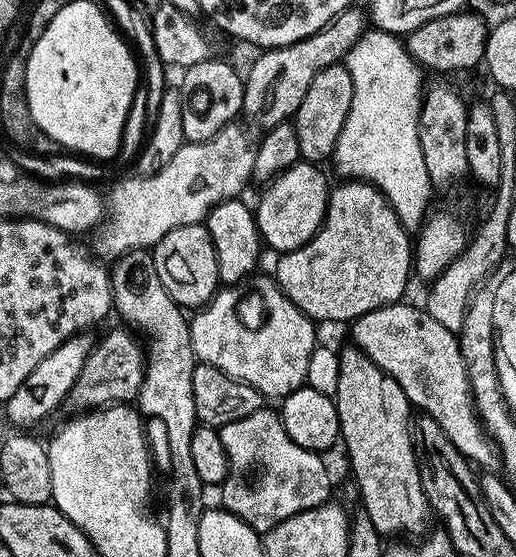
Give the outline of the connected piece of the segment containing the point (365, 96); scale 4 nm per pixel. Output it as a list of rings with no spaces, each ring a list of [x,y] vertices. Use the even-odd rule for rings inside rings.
[[[376,29],[366,30],[345,54],[343,62],[351,73],[351,85],[355,85],[355,93],[351,97],[351,109],[347,113],[343,133],[339,133],[339,141],[333,150],[332,166],[337,166],[338,173],[346,180],[372,183],[378,191],[385,194],[385,199],[391,209],[395,209],[405,230],[416,232],[431,210],[429,198],[435,193],[435,186],[428,177],[419,139],[423,68],[411,58],[408,46],[398,36]]]

